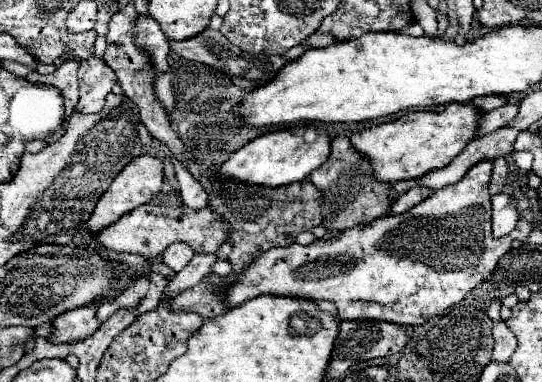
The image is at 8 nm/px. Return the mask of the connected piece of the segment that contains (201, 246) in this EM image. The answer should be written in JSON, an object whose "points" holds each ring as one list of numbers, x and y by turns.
{"points":[[140,205,134,211,120,217,116,223,106,227,102,233,96,235,96,241,112,251,128,251,138,253,146,259,158,257,170,243,186,241,196,253,216,253,218,247,230,237,232,225,220,219,210,207,204,209,190,209,182,207,164,207,164,205]]}

